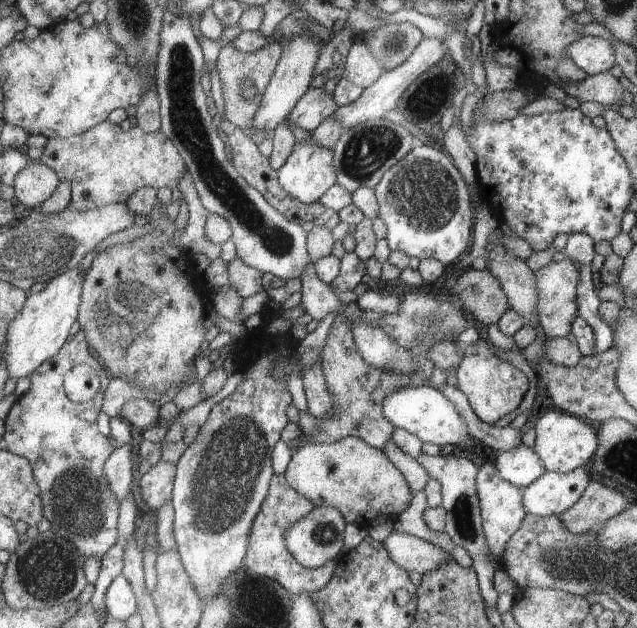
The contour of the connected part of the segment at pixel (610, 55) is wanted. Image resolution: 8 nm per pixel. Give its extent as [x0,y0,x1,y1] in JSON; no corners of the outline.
[567,36,616,76]

